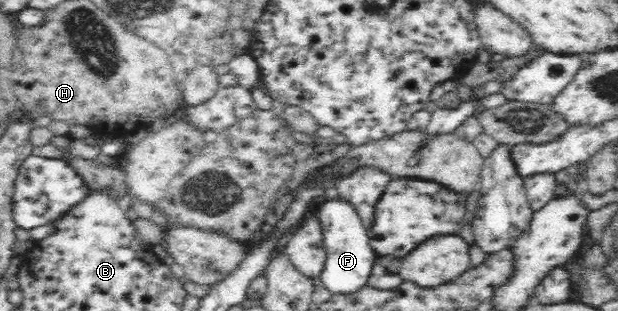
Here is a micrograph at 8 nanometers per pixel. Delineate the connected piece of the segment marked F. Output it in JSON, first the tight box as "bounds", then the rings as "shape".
{"bounds":[316,197,377,293],"shape":[[[341,197],[329,199],[319,207],[316,213],[323,234],[323,245],[327,252],[325,269],[321,273],[318,285],[324,286],[330,292],[348,293],[362,288],[367,284],[369,272],[377,261],[377,255],[370,246],[368,229],[363,225],[355,206]]]}

